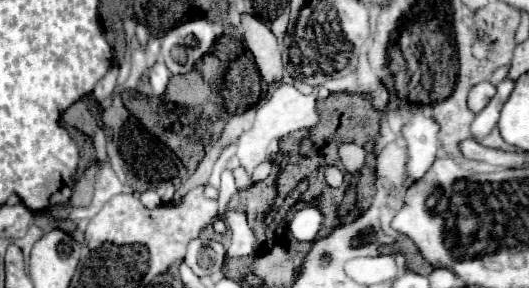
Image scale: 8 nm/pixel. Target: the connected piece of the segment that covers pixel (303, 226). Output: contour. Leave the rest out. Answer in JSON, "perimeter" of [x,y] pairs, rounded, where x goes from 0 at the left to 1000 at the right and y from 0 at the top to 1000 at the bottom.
{"perimeter":[[[584,705],[569,733],[558,740],[558,753],[546,774],[546,802],[554,802],[554,823],[561,837],[592,837],[603,788],[607,788],[611,747],[595,726],[595,705]]]}

